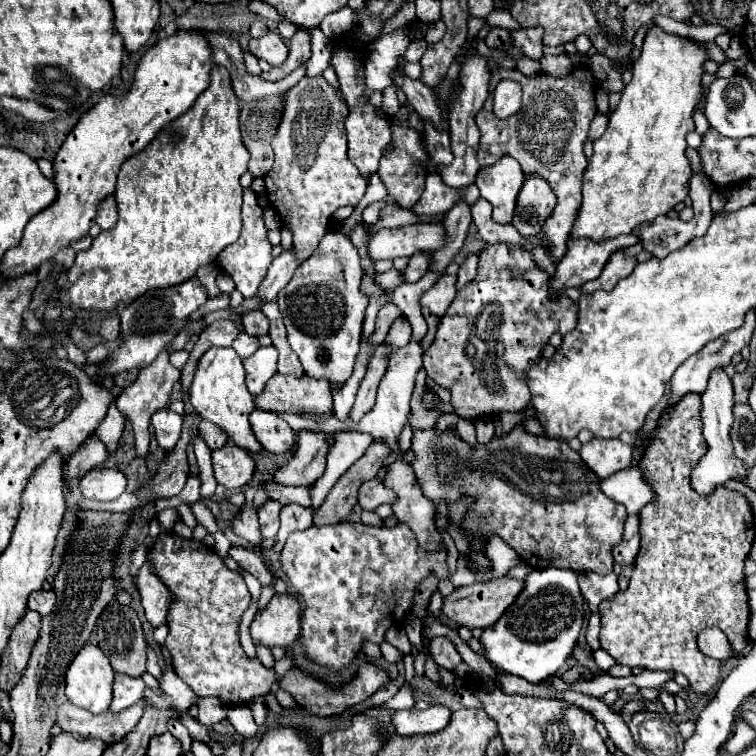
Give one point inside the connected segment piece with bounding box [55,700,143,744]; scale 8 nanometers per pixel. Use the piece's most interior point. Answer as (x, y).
(109, 727)

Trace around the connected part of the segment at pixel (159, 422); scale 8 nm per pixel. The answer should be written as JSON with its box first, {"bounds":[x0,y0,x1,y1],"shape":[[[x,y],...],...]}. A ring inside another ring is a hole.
{"bounds":[151,408,183,450],"shape":[[[161,408],[153,414],[151,424],[155,426],[155,436],[157,442],[163,450],[173,448],[181,436],[181,428],[183,428],[183,416],[169,410],[169,408]]]}

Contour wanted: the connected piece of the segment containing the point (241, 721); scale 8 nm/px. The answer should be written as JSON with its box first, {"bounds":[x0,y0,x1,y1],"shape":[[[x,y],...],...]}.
{"bounds":[227,706,259,738],"shape":[[[241,706],[241,708],[231,708],[227,712],[227,720],[231,720],[233,728],[237,734],[241,734],[243,738],[255,738],[259,728],[253,720],[253,714],[249,710],[249,706]]]}

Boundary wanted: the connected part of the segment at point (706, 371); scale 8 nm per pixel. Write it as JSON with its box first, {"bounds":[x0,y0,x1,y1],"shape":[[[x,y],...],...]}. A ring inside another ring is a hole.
{"bounds":[663,312,755,412],"shape":[[[749,312],[747,314],[747,320],[743,324],[743,328],[735,330],[735,332],[729,332],[727,336],[719,336],[719,340],[713,340],[711,344],[707,344],[707,348],[703,348],[703,352],[697,352],[695,356],[691,356],[691,360],[683,362],[683,366],[679,366],[671,378],[671,396],[667,400],[667,406],[663,412],[671,412],[671,408],[685,396],[685,394],[703,394],[705,388],[707,388],[707,380],[709,380],[709,374],[715,370],[715,368],[725,368],[733,354],[741,352],[743,346],[747,346],[751,342],[751,336],[753,336],[753,330],[755,330],[755,312]]]}

